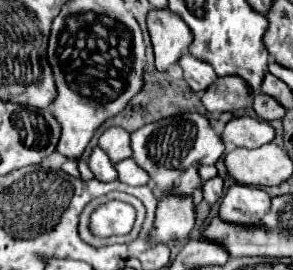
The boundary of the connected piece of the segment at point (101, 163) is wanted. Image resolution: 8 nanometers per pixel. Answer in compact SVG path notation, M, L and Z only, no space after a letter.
M98 146L92 148L92 152L90 152L88 168L94 174L94 178L98 178L100 182L112 182L112 180L116 180L116 170L112 166L112 160Z

